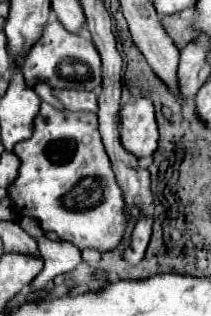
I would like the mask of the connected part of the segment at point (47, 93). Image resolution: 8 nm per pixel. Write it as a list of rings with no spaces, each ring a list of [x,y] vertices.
[[[36,84],[34,86],[34,92],[44,100],[44,102],[48,102],[48,104],[54,104],[54,108],[58,108],[58,110],[64,110],[60,104],[58,104],[58,100],[54,100],[54,90],[48,86],[48,84]]]

